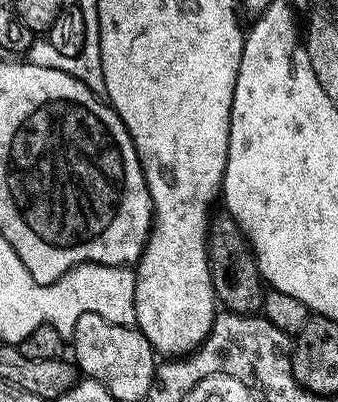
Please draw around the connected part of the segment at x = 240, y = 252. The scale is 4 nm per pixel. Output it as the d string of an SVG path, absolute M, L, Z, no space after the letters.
M226 214L212 219L207 233L207 256L211 261L211 285L215 288L218 303L223 304L231 314L255 314L262 309L265 284L249 245L242 232L235 226L234 220Z

